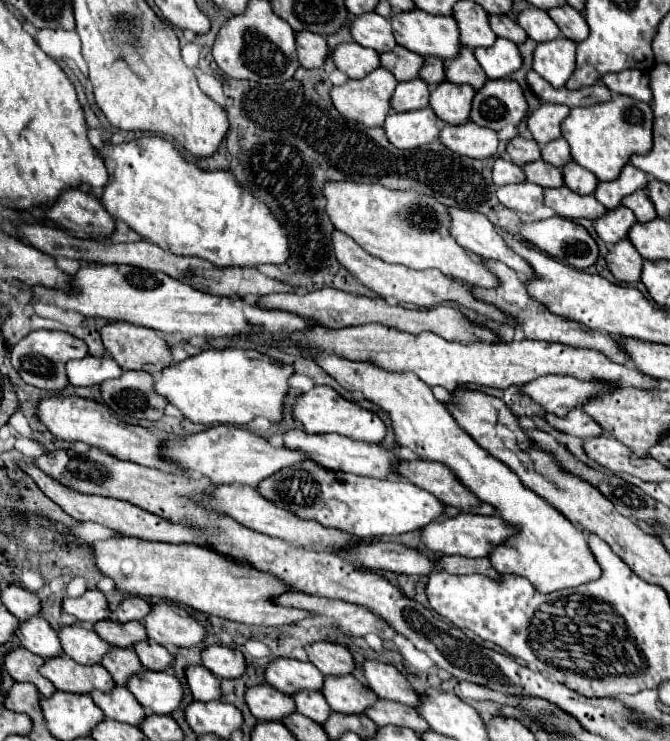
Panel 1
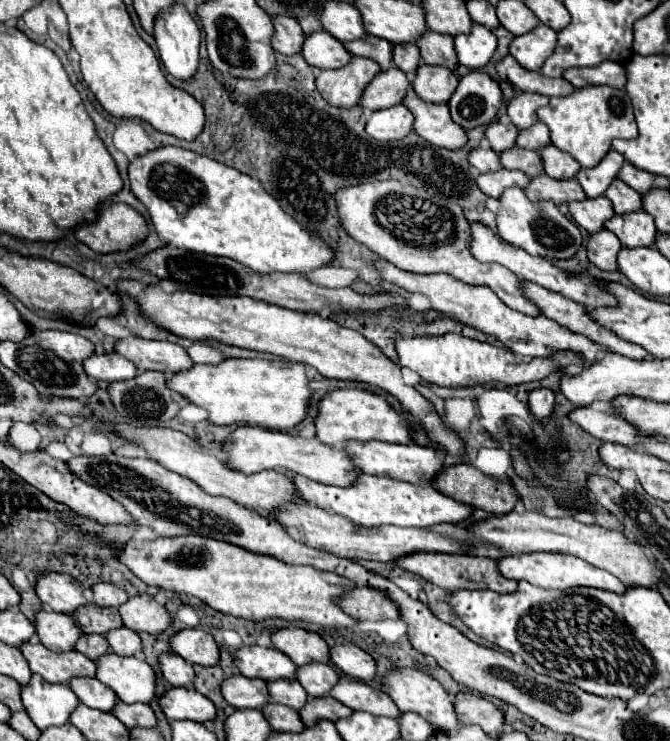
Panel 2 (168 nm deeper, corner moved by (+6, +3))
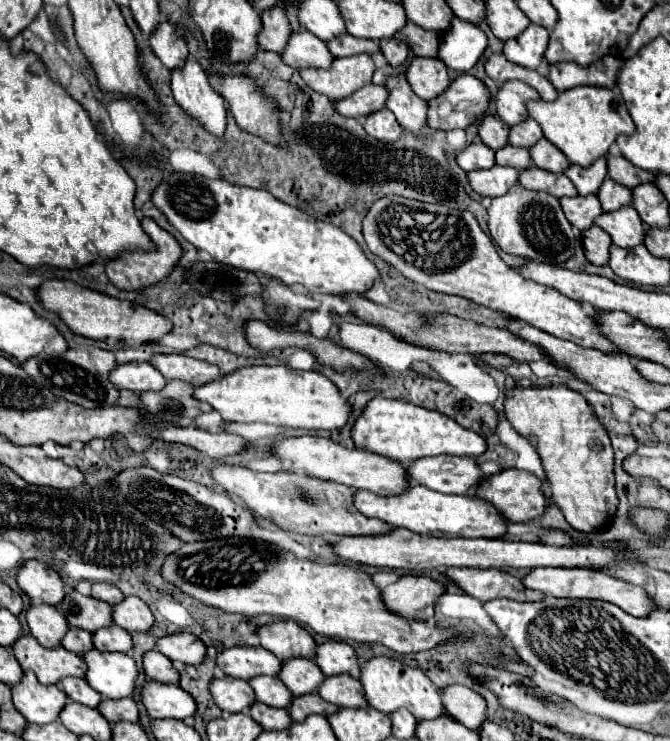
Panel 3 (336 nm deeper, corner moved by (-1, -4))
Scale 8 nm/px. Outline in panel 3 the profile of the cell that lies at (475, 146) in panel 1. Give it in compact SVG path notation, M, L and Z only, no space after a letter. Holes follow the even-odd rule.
M398 74L398 76L388 76L386 82L384 82L386 90L388 90L388 100L386 100L386 108L390 108L398 120L398 124L420 136L420 138L426 138L428 132L426 132L426 110L428 110L428 104L424 100L420 100L410 84L406 82L404 74Z

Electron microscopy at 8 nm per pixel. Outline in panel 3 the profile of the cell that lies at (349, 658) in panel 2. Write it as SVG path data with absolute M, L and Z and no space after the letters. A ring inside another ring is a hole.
M326 640L324 644L316 644L314 662L324 672L324 676L352 674L358 678L360 674L354 648L344 640Z

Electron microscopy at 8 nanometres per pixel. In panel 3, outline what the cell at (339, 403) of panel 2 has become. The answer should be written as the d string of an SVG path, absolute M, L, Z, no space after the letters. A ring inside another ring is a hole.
M376 396L370 400L362 416L356 420L352 428L352 440L358 448L366 448L400 464L412 464L412 460L438 456L438 454L456 454L456 456L480 456L486 452L488 444L482 436L472 430L462 428L456 420L446 414L426 410L412 402L394 400Z

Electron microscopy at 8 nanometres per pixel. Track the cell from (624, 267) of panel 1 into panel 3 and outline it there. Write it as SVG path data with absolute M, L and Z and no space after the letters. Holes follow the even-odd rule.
M592 226L588 230L582 230L584 254L592 264L596 264L596 266L608 264L608 248L610 248L610 244L612 244L612 240L602 228Z

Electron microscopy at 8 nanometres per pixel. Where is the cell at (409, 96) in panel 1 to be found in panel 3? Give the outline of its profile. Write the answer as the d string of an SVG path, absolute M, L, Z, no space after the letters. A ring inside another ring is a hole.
M366 84L364 88L356 90L352 96L348 96L340 102L334 102L334 108L342 116L360 118L360 116L368 116L368 112L376 112L376 110L384 108L386 98L388 98L388 92L384 86Z

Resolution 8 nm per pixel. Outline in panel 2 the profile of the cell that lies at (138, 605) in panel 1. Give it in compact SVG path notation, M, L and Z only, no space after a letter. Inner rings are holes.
M107 583L95 585L93 587L93 595L95 595L95 603L99 607L119 607L125 601L129 601L129 595L123 589L107 585Z

